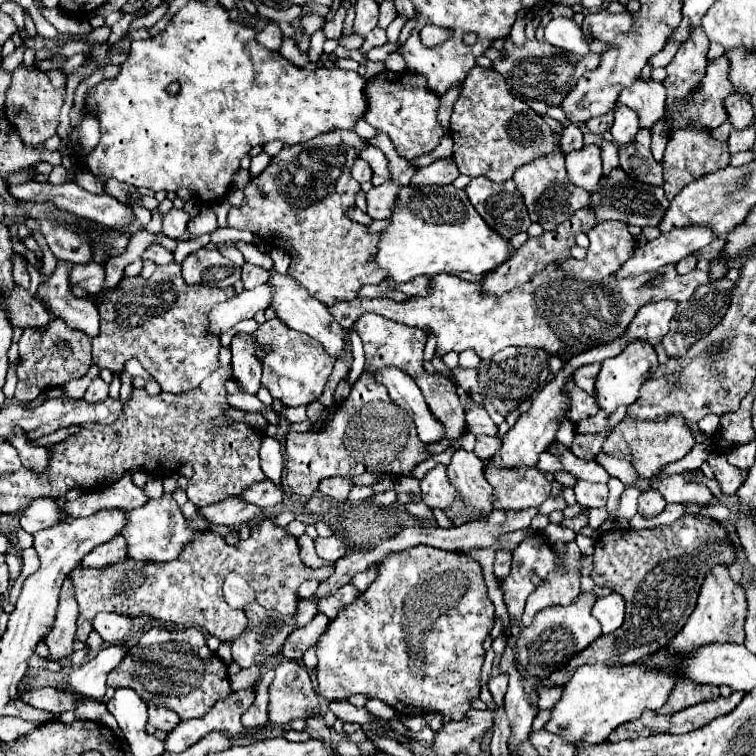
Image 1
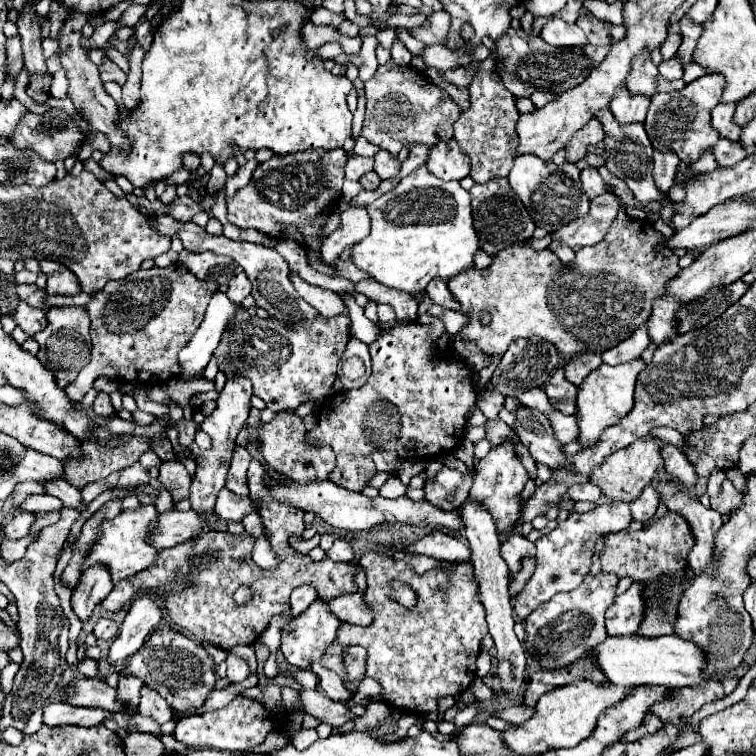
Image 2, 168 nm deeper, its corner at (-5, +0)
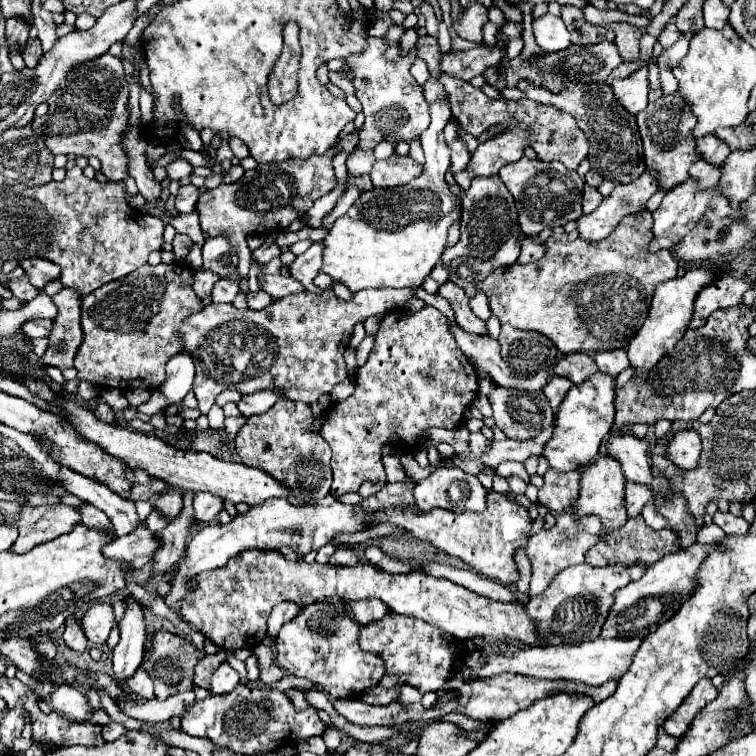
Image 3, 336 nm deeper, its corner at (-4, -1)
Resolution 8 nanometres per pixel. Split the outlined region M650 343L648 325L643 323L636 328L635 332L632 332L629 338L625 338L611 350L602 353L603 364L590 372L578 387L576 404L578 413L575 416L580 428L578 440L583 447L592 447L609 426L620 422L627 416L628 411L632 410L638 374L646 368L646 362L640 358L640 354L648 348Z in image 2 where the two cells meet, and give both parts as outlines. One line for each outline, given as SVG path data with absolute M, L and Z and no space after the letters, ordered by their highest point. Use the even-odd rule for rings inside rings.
M643 323L636 328L635 332L629 338L625 338L623 342L620 342L617 346L613 346L611 350L606 350L601 354L603 363L611 366L617 366L619 364L625 364L640 358L648 345L651 343L650 335L648 335L648 325Z
M635 358L617 366L603 363L586 376L578 387L576 404L578 413L575 414L580 428L578 440L583 447L592 447L609 426L620 422L627 416L628 411L632 410L638 374L644 368L646 368L646 362L642 358Z

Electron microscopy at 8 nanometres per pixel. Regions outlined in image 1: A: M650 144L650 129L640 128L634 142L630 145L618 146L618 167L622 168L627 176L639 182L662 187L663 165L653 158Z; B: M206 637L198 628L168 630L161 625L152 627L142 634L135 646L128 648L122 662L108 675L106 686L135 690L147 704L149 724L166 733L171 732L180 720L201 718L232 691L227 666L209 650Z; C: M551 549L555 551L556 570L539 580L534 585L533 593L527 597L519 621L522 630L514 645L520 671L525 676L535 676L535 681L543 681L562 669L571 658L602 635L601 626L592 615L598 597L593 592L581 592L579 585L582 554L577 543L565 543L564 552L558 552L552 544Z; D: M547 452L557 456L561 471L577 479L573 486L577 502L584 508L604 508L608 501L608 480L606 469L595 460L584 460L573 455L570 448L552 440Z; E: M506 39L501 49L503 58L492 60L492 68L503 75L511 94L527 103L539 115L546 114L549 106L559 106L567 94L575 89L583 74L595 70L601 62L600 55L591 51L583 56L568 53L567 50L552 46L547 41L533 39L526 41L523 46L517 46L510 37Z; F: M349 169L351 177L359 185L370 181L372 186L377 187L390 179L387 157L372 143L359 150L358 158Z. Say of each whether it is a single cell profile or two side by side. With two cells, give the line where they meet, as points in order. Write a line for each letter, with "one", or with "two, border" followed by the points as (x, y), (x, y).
A: one
B: two, border (147, 704), (164, 705), (171, 709), (180, 719)
C: two, border (580, 591), (567, 605), (549, 605), (541, 609), (528, 625), (522, 627)
D: two, border (577, 481), (582, 479), (606, 484)
E: one
F: two, border (358, 158), (360, 157), (369, 166), (371, 171), (370, 180)

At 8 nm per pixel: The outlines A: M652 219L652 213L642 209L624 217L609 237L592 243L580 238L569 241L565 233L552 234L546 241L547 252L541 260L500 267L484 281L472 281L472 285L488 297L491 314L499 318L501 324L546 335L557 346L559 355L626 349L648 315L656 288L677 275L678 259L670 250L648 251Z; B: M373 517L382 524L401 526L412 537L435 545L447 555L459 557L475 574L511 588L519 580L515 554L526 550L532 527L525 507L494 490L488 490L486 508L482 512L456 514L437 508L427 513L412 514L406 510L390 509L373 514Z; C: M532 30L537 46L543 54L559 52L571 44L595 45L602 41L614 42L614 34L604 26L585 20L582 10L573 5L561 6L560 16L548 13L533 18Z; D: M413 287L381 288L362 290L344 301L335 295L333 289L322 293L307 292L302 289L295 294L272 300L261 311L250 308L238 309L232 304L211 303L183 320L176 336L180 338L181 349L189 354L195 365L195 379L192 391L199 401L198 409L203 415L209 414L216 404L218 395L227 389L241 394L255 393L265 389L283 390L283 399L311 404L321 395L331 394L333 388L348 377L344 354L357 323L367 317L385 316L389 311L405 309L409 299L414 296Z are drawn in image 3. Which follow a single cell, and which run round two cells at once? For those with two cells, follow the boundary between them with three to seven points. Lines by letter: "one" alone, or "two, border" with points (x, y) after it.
A: one
B: one
C: two, border (560, 15), (567, 29), (572, 43)
D: one

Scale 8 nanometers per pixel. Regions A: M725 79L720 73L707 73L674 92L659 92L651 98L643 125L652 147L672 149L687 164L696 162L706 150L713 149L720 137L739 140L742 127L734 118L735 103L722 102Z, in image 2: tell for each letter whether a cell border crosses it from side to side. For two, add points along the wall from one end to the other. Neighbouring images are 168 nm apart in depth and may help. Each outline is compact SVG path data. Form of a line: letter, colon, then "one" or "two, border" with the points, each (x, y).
A: two, border (720, 100), (710, 113), (711, 125), (720, 136)

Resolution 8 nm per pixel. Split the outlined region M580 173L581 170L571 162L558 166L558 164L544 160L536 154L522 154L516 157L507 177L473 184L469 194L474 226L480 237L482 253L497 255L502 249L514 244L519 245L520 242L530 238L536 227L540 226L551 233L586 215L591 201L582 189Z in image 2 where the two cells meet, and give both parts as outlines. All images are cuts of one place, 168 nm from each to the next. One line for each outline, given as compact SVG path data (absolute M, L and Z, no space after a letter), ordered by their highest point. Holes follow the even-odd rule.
M522 154L516 157L507 178L536 226L551 233L577 218L582 218L589 211L591 201L582 189L580 173L581 170L571 162L558 166L536 154Z
M507 177L494 178L489 182L475 183L469 190L472 215L476 232L479 234L482 253L500 253L502 249L519 245L530 238L537 227L532 220L527 207L520 201L520 197L510 187Z

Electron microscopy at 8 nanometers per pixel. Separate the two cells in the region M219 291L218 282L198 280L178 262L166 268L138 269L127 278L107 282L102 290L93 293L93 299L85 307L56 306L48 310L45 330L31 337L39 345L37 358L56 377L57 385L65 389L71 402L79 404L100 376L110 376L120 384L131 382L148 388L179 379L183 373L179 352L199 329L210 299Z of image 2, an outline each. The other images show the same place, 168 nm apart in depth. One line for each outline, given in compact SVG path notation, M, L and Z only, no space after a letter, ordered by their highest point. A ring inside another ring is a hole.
M178 262L166 268L154 266L147 270L138 269L127 278L107 282L102 290L93 293L93 299L85 306L91 320L91 362L80 370L75 380L66 386L68 398L73 403L82 404L94 380L100 376L110 376L120 384L131 382L131 384L148 388L157 384L162 385L174 378L179 379L183 373L179 352L190 342L196 329L199 329L210 299L219 291L218 282L198 280L186 266Z
M56 306L46 313L48 325L45 330L41 330L32 336L38 342L39 349L37 358L45 368L48 368L52 375L56 377L57 385L66 389L80 370L84 369L91 362L91 320L86 307L79 306Z

